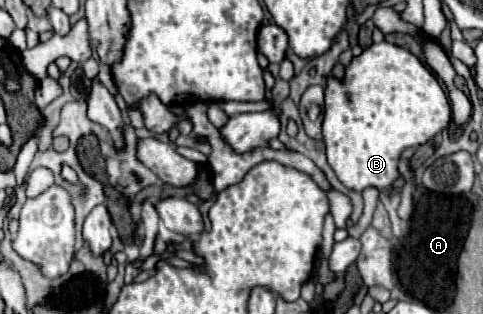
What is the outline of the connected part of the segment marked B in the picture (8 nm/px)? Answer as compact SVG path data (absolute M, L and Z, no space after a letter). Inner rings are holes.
M390 42L372 44L360 56L354 56L346 66L342 80L328 76L324 102L322 136L326 144L328 164L336 172L338 180L354 192L376 188L382 194L394 194L394 182L400 178L398 162L402 152L410 146L426 144L452 122L452 106L436 76L424 64L420 64L420 60L412 52Z

